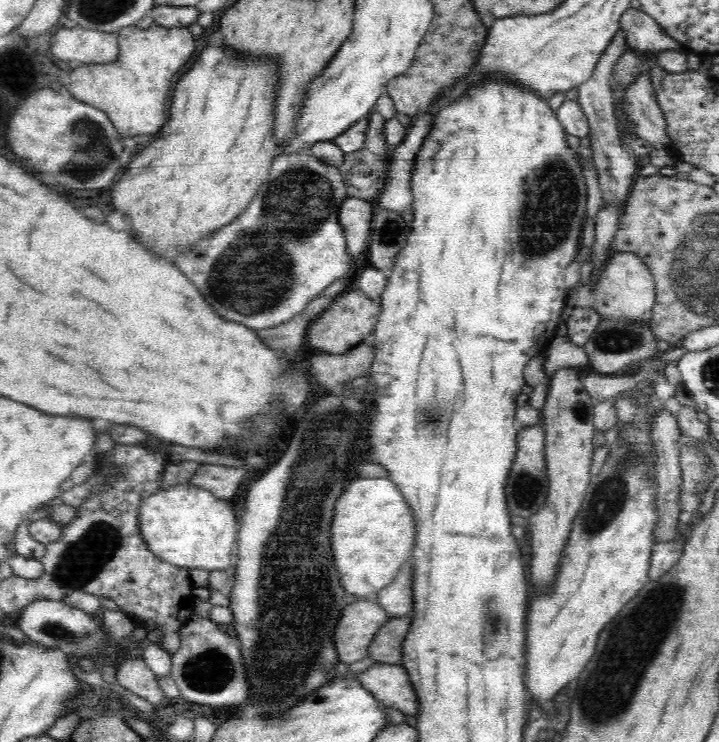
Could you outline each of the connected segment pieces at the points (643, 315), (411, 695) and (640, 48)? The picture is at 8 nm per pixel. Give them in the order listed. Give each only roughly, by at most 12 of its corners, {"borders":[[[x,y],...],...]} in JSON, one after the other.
{"borders":[[[611,255],[567,305],[616,322],[650,322],[656,290],[644,261]],[[376,663],[352,677],[386,707],[416,718],[402,664]],[[645,12],[619,20],[628,48],[642,57],[674,49],[691,54]]]}

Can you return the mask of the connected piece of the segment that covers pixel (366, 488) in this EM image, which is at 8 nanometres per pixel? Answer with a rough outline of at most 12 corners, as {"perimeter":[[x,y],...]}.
{"perimeter":[[388,478],[336,504],[344,592],[375,597],[410,560],[412,509]]}

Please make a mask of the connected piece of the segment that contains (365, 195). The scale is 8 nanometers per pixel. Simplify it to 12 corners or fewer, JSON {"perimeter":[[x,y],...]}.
{"perimeter":[[365,147],[345,153],[347,196],[371,201],[388,167]]}

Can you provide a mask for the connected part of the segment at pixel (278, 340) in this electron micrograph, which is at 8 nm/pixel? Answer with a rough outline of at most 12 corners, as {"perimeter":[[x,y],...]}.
{"perimeter":[[350,275],[336,280],[301,314],[255,331],[262,343],[292,355],[306,332],[338,298],[355,290]]}

